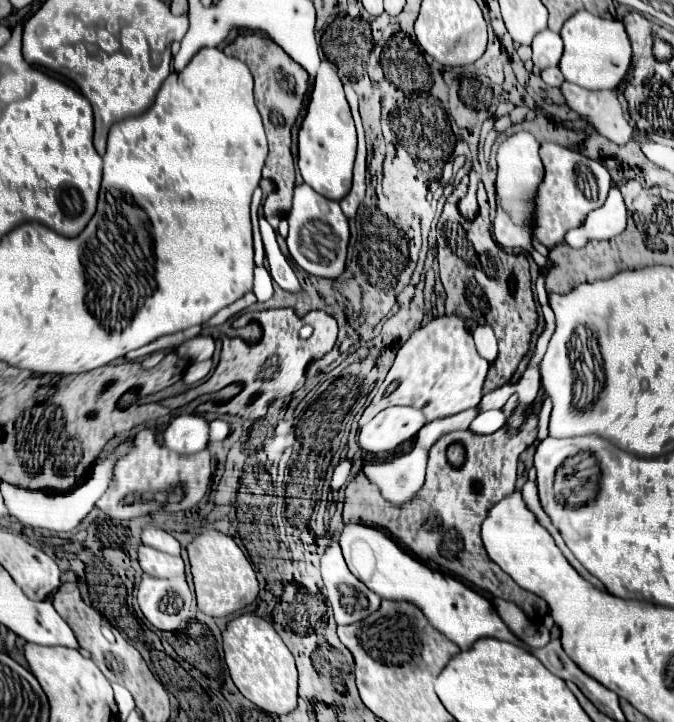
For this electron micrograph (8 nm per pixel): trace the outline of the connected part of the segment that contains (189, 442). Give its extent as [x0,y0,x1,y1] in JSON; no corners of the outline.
[161,414,209,454]

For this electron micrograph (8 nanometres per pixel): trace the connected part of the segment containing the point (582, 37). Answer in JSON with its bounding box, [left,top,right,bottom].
[559,10,631,90]

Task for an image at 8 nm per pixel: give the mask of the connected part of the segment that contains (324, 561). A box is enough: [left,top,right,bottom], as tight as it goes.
[321,544,381,624]

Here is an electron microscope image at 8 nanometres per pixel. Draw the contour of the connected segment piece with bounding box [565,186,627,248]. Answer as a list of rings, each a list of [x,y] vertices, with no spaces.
[[[617,186],[609,190],[605,204],[589,212],[585,226],[569,230],[565,242],[572,247],[583,247],[591,239],[610,240],[620,235],[627,226],[627,208],[623,194]]]

